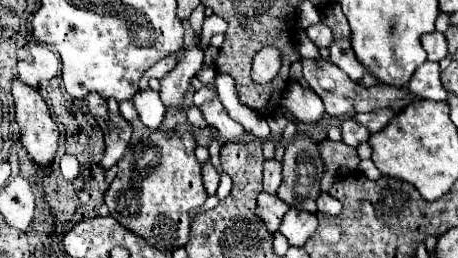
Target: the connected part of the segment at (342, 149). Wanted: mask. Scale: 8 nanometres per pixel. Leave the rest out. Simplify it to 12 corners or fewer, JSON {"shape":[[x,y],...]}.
{"shape":[[323,140],[321,150],[327,166],[321,190],[331,188],[335,170],[359,168],[361,158],[353,146]]}

